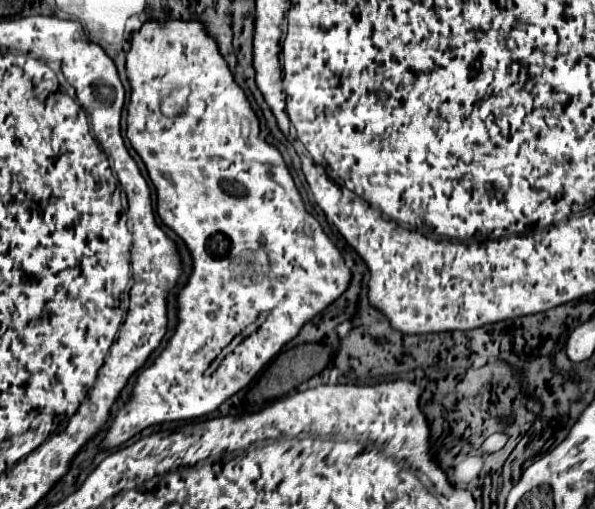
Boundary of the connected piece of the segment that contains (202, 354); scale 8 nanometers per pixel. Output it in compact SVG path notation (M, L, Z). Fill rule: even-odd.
M144 22L140 30L132 32L132 46L126 56L126 74L132 88L126 116L126 136L148 168L148 176L158 196L156 212L160 220L184 240L192 256L192 274L178 292L178 324L172 338L152 366L138 374L132 396L116 412L102 436L102 450L124 444L148 426L198 418L214 412L224 400L246 388L254 376L290 340L294 340L294 336L298 336L306 322L346 292L352 280L352 272L346 266L342 252L324 234L318 220L306 212L282 154L260 138L260 120L254 114L244 90L234 82L216 40L206 32L202 22ZM176 86L190 88L188 108L184 116L166 118L160 112L160 100ZM250 324L256 324L254 332L244 336L232 354L228 354L220 366L210 372L218 354Z

